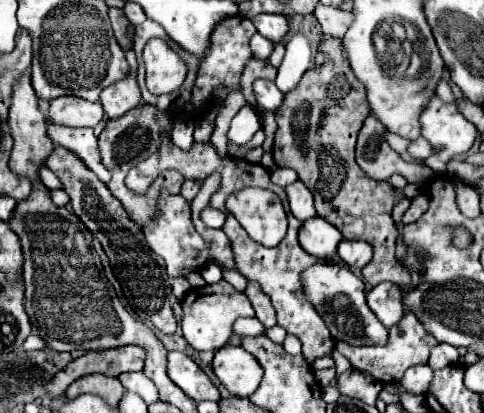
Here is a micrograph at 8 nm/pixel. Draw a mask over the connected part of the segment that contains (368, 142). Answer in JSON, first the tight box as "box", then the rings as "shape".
{"box":[357,115,433,183],"shape":[[[371,115],[365,119],[365,125],[357,139],[357,165],[375,181],[385,181],[393,173],[403,175],[409,183],[421,183],[433,179],[433,171],[427,165],[403,161],[383,139],[385,127],[377,123]]]}

